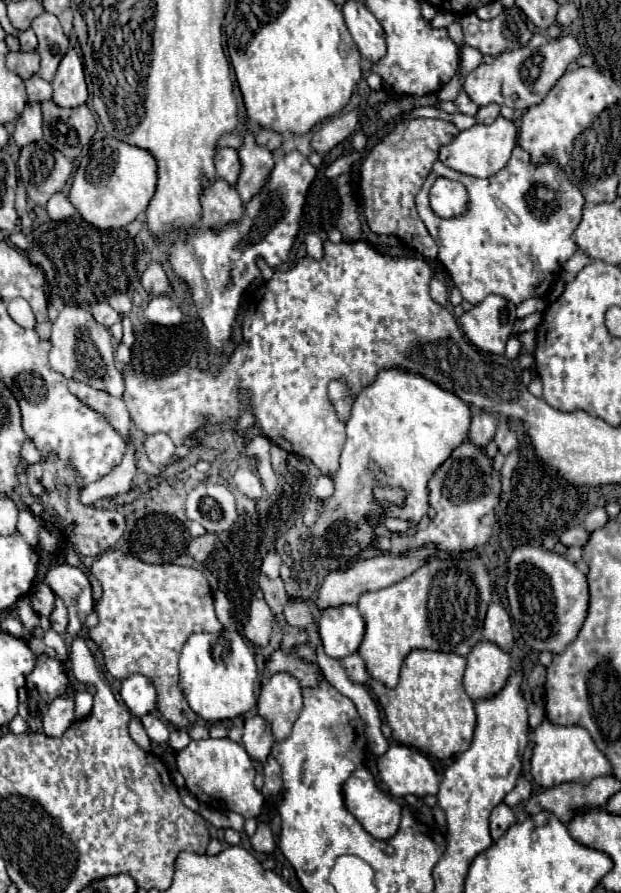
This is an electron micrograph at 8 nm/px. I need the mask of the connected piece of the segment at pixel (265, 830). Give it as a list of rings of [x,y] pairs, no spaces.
[[[259,823],[257,833],[251,837],[251,845],[255,851],[263,851],[263,853],[273,853],[273,849],[276,849],[276,839],[267,823]]]

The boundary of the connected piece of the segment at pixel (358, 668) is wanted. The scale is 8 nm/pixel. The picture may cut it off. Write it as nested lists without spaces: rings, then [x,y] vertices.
[[[353,653],[353,655],[345,657],[345,659],[343,659],[343,665],[345,665],[345,671],[347,671],[347,675],[349,675],[349,679],[351,679],[353,683],[361,683],[361,685],[367,683],[369,671],[367,671],[365,661],[361,659],[359,653]]]

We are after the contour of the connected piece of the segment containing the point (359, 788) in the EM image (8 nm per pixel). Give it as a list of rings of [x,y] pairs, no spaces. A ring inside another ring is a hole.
[[[367,767],[351,773],[343,785],[345,805],[375,839],[387,841],[399,831],[401,805],[395,803],[375,781]]]

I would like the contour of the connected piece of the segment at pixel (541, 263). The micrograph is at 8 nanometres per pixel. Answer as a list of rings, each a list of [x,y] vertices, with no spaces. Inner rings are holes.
[[[517,145],[505,169],[487,179],[463,175],[437,161],[417,193],[415,205],[421,221],[439,247],[439,261],[447,267],[465,301],[477,305],[487,295],[495,293],[519,305],[529,297],[545,297],[567,259],[577,251],[571,233],[581,221],[585,197],[553,155],[545,155],[539,163],[533,163],[529,153]],[[437,177],[459,181],[467,187],[469,205],[461,215],[443,219],[433,213],[429,189]],[[537,185],[547,185],[555,191],[557,205],[553,209],[533,211],[535,197],[529,193],[533,193]]]

